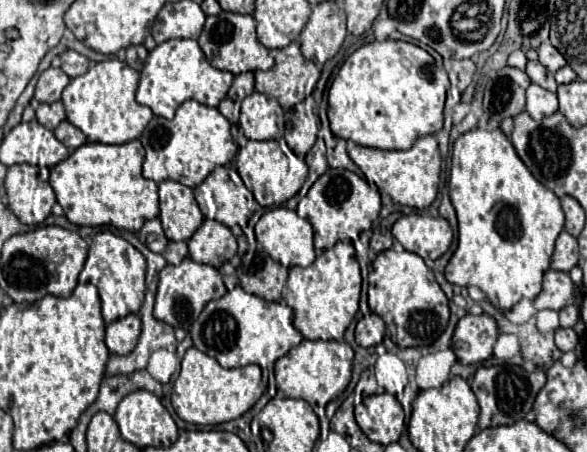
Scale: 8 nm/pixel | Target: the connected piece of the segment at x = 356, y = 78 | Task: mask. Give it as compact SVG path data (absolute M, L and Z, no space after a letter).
M383 40L357 48L329 88L329 122L335 136L381 150L409 150L419 136L443 128L449 78L441 64L411 42Z

